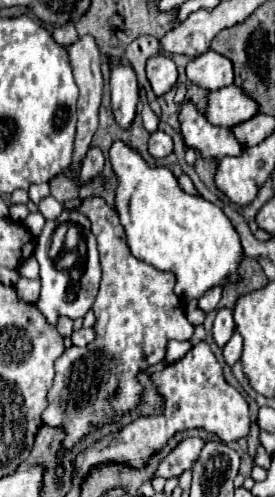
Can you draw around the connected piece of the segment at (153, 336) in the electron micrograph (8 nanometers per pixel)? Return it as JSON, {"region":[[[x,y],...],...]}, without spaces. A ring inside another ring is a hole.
{"region":[[[88,196],[80,200],[76,210],[92,224],[100,252],[102,280],[92,306],[96,314],[96,338],[84,348],[66,348],[56,360],[54,384],[48,390],[48,406],[42,412],[44,426],[64,430],[58,460],[62,460],[62,454],[72,450],[86,436],[106,424],[118,422],[128,410],[138,408],[144,388],[136,374],[162,362],[170,340],[184,340],[184,336],[192,336],[194,332],[194,324],[188,322],[184,306],[174,294],[174,274],[160,272],[130,254],[118,214],[106,204],[106,200],[100,196]]]}

